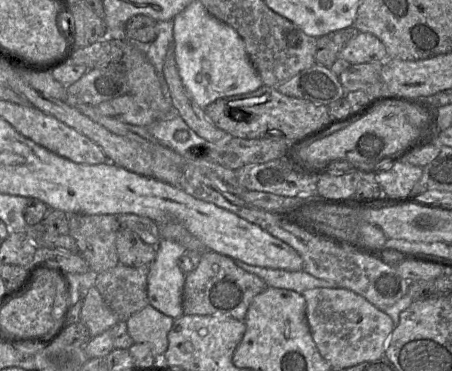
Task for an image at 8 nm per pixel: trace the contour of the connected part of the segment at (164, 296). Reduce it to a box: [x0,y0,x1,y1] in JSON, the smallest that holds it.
[147,239,186,319]

